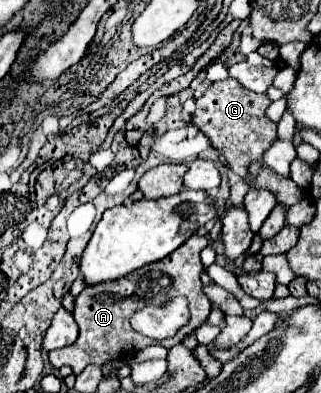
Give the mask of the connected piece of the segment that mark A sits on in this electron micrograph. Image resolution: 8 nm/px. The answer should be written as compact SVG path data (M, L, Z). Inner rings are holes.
M192 234L176 254L168 254L168 258L162 258L160 262L154 262L150 268L144 270L134 270L132 274L116 280L116 282L104 282L96 286L88 286L80 292L74 304L74 320L80 326L80 336L74 344L62 348L62 350L52 350L48 352L48 360L54 368L60 366L70 366L74 374L80 374L88 364L98 364L102 366L108 360L118 360L130 354L136 354L144 350L150 344L162 344L164 348L172 348L174 344L180 344L186 334L194 332L202 322L206 322L210 314L210 300L202 292L202 282L200 274L204 270L200 262L200 252L208 246L208 238ZM176 296L186 296L190 304L190 320L186 326L178 330L174 338L162 340L162 342L150 342L150 338L138 334L130 326L130 316L134 310L140 310L144 306L164 306L168 298Z

